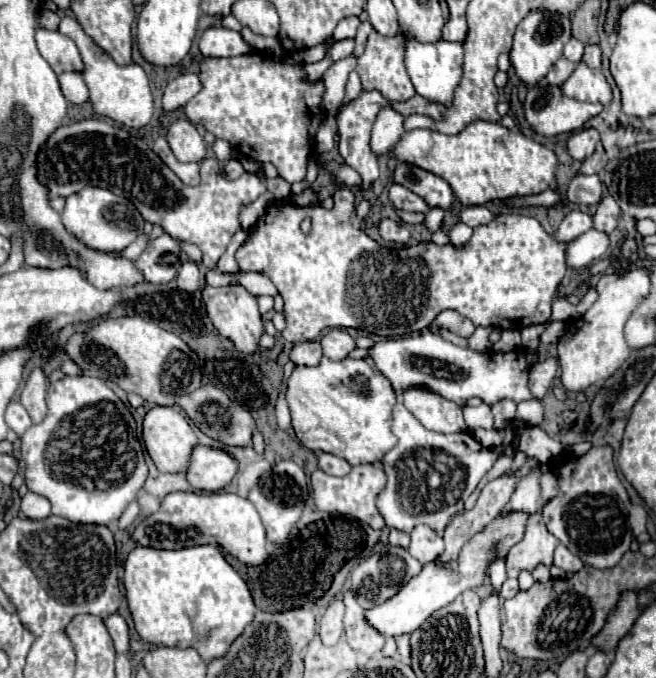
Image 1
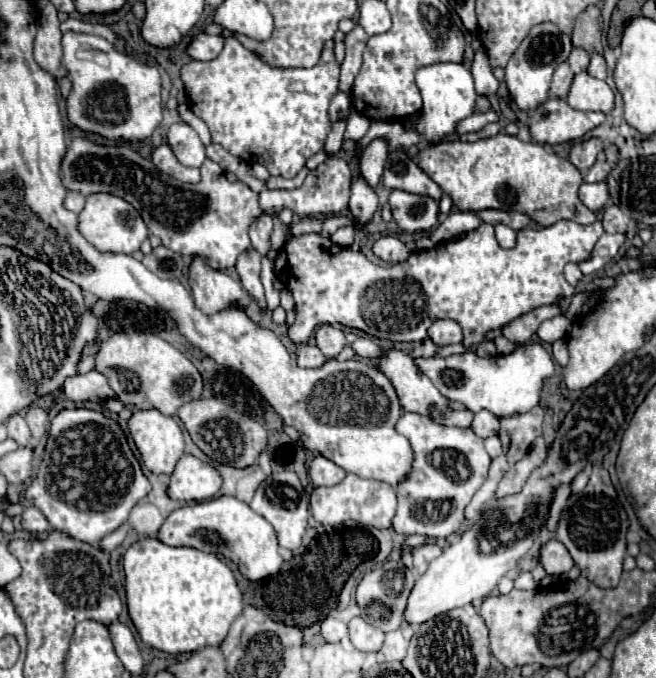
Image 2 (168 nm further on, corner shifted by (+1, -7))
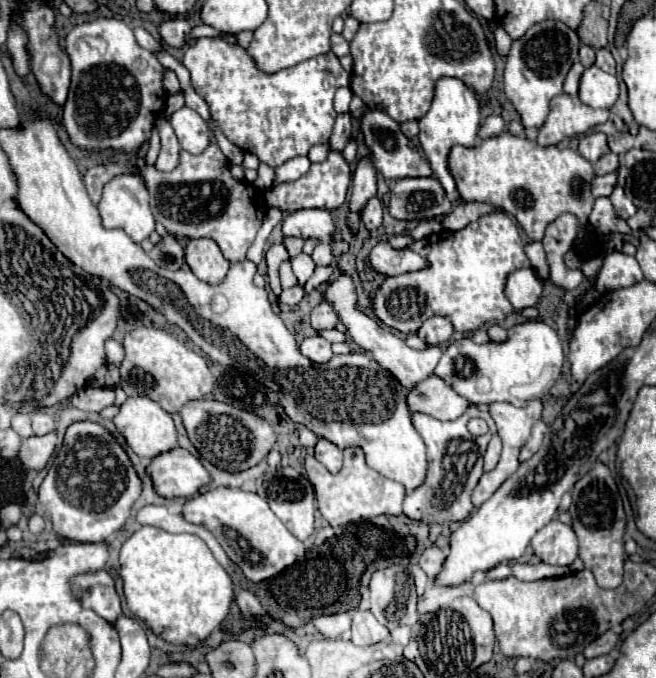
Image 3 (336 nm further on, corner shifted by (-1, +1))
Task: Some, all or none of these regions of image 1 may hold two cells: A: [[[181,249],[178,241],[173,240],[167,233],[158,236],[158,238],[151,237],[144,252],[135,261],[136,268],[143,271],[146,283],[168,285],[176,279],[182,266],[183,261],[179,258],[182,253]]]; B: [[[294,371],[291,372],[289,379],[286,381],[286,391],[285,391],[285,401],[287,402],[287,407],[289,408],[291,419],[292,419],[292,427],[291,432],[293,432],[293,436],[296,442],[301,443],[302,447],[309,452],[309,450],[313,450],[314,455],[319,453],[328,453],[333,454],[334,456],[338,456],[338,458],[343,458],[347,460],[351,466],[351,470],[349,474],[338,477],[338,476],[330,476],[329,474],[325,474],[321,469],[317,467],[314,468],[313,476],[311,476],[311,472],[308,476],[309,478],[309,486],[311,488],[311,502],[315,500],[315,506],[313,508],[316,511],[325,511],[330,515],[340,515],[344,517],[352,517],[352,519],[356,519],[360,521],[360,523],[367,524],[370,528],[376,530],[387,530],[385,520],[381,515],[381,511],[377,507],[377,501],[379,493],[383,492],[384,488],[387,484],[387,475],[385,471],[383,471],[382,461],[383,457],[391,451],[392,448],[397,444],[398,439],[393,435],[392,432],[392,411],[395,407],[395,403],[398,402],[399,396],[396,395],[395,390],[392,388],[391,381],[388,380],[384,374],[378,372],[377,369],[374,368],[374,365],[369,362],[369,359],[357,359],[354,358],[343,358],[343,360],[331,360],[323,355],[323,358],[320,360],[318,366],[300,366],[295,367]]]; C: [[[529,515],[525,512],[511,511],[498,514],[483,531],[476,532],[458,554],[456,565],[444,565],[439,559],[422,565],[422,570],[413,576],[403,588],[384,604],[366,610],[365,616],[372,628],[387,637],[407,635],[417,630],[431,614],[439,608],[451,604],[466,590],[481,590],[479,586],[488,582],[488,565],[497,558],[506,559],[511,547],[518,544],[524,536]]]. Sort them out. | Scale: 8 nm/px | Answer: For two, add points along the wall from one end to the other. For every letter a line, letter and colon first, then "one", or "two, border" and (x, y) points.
A: one
B: two, border (381, 463), (362, 463), (351, 467)
C: one

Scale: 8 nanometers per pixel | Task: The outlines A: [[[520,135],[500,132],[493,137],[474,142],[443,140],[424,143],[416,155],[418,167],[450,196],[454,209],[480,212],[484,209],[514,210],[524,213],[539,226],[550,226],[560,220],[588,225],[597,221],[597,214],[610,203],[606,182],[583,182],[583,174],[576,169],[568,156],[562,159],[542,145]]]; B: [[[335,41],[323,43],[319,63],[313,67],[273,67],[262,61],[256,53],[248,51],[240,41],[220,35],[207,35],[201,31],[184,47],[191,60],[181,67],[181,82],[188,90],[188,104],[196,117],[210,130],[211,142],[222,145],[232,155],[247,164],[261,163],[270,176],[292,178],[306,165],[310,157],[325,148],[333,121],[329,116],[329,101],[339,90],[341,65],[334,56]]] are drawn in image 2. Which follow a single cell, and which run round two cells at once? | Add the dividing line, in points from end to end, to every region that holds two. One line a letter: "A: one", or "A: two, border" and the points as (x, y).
A: two, border (582, 181), (577, 189), (577, 196), (587, 208), (596, 214)
B: two, border (225, 38), (223, 47), (215, 58), (210, 60), (191, 60)

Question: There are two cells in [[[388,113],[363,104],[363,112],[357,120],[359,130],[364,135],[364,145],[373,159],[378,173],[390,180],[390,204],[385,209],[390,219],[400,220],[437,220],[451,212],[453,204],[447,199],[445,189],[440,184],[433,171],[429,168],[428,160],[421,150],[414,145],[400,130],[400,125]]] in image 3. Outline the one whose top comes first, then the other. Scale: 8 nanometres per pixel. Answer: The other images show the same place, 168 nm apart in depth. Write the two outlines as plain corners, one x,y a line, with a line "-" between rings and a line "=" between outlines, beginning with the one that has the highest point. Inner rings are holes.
363,104
363,112
357,120
357,125
362,131
361,134
364,135
364,145
369,151
369,156
373,159
377,172
390,181
405,177
433,176
428,160
413,141
402,133
398,124
388,113
=
436,176
431,177
405,177
396,179
390,183
390,204
385,209
390,219
400,220
437,220
451,212
453,204
447,199
445,189

